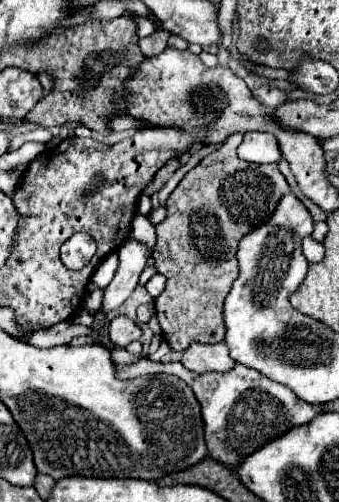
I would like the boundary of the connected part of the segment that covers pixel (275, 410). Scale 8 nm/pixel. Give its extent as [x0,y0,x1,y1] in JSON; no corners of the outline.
[115,358,323,470]

